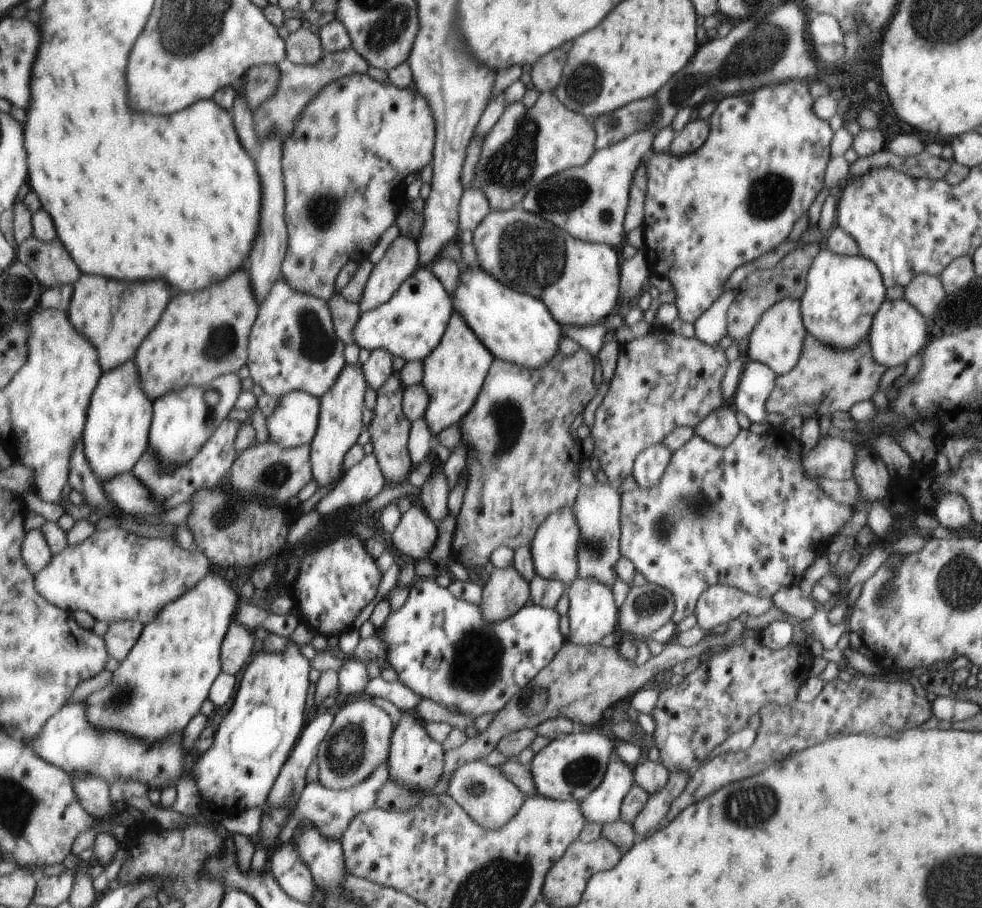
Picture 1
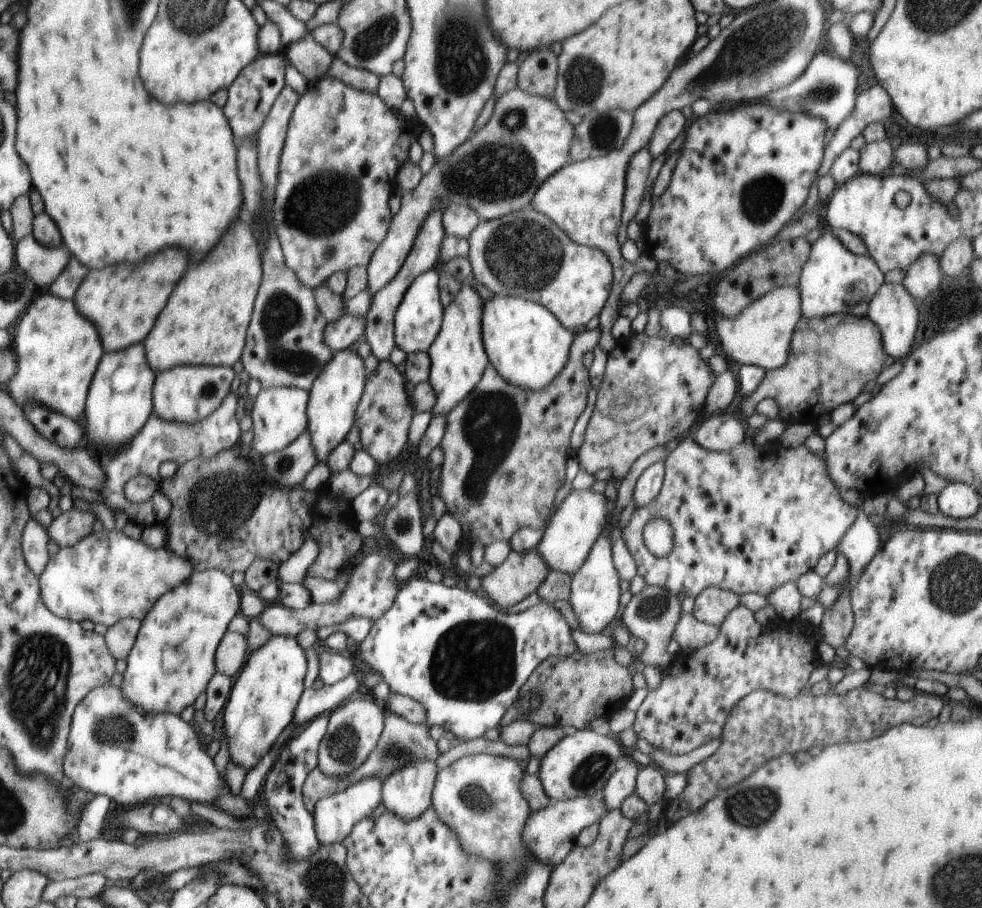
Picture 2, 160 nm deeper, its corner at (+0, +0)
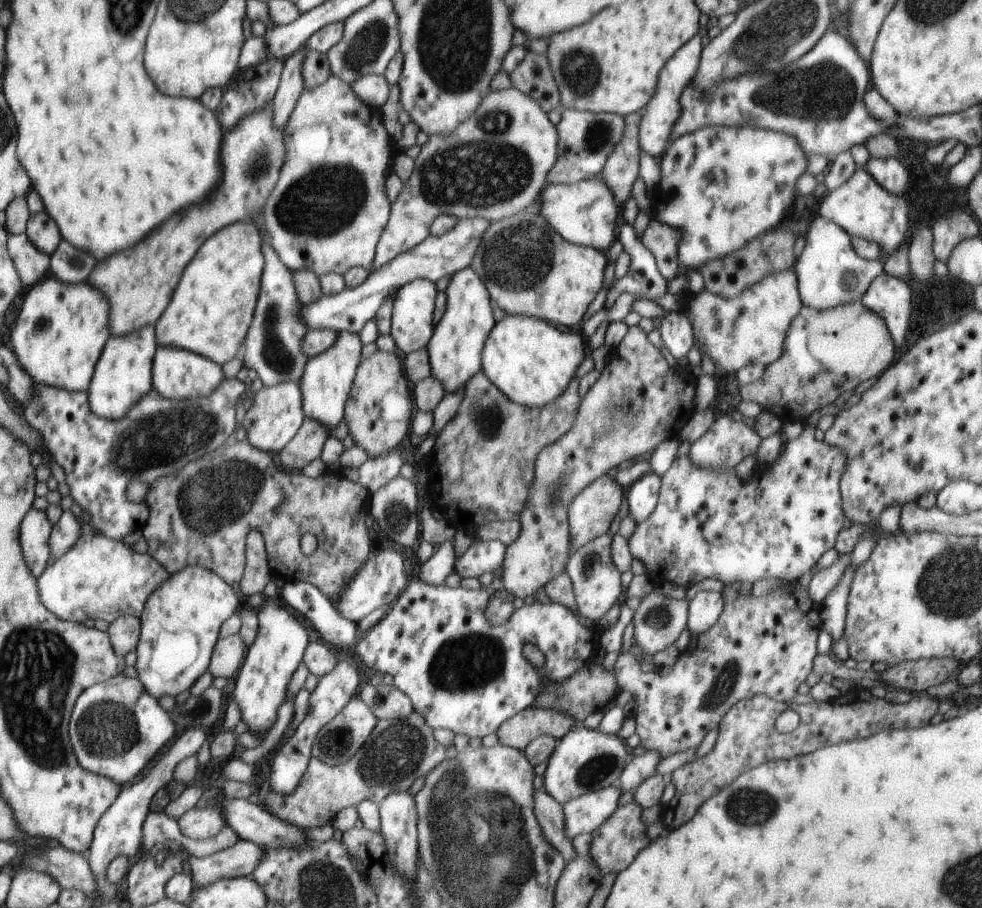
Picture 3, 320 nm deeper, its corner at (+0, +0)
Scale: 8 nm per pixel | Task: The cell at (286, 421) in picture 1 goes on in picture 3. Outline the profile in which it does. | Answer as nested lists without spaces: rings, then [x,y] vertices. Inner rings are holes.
[[[278,383],[271,387],[262,387],[252,396],[252,406],[244,416],[242,425],[246,429],[247,441],[255,449],[279,454],[286,444],[296,436],[306,417],[301,400],[298,383]]]

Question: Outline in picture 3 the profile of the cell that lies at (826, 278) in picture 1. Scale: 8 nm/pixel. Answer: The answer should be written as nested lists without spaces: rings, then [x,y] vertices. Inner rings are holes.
[[[819,214],[809,224],[795,272],[803,304],[822,310],[861,300],[872,280],[884,270],[880,258],[870,260],[858,256],[852,246],[851,236],[834,221]]]

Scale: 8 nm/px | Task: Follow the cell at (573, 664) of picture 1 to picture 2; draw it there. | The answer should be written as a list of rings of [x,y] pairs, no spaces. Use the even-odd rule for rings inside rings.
[[[614,649],[597,651],[591,655],[584,655],[578,650],[569,657],[548,656],[536,666],[536,670],[530,674],[528,680],[520,688],[520,701],[514,702],[512,707],[502,717],[500,728],[515,721],[518,717],[526,716],[528,721],[535,725],[574,726],[577,729],[588,729],[591,720],[595,718],[607,718],[617,710],[625,706],[633,694],[632,676],[625,666],[620,666],[613,658]],[[551,666],[551,676],[544,682],[540,682],[539,676],[545,668]]]

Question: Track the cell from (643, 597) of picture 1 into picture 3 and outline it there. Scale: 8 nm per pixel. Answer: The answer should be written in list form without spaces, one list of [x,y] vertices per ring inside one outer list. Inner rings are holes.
[[[652,591],[635,610],[634,640],[642,652],[652,656],[674,645],[687,626],[689,602]]]

